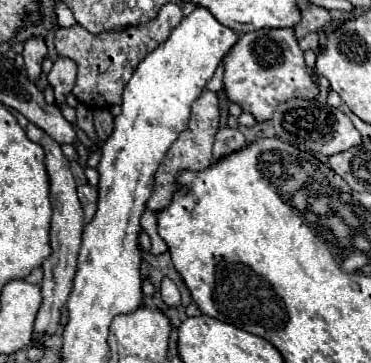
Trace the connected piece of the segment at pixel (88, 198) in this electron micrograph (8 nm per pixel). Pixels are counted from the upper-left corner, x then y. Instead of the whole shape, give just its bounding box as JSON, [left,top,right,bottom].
[77,185,97,223]

